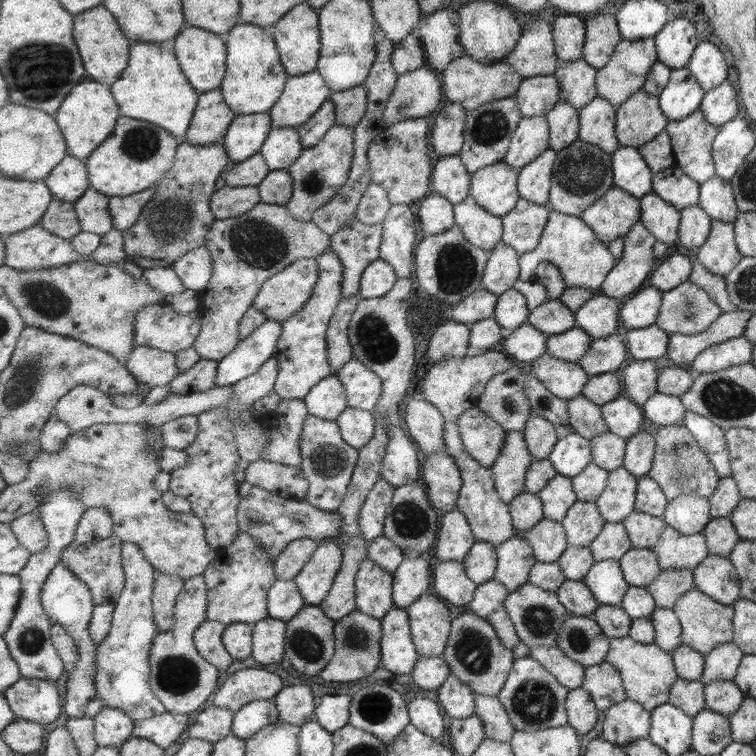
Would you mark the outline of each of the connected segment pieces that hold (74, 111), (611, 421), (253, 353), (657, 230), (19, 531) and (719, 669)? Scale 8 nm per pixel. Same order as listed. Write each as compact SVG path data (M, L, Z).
M90 78L78 84L71 92L71 96L65 100L55 117L60 124L68 143L68 154L87 160L97 147L112 135L117 126L118 119L122 116L120 106L116 102L111 85L101 84L97 81L89 82Z
M617 397L602 406L602 412L611 432L625 437L627 440L635 436L646 416L637 406L637 402L630 398Z
M267 320L223 360L218 361L216 387L233 386L256 374L278 352L283 325Z
M655 192L645 195L640 201L642 206L640 222L657 237L659 242L671 244L678 237L677 222L680 222L680 211Z
M36 511L13 519L10 524L21 544L24 544L33 555L43 552L48 547L48 530Z
M732 642L718 644L704 655L704 670L699 678L700 683L705 685L712 680L732 680L743 655L741 649Z

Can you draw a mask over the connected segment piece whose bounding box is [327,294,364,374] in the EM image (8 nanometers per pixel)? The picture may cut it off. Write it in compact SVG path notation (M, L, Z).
M360 294L342 298L337 312L331 320L327 332L327 345L329 348L330 365L333 374L337 374L353 358L353 348L349 339L349 326L355 316L359 302L364 298Z

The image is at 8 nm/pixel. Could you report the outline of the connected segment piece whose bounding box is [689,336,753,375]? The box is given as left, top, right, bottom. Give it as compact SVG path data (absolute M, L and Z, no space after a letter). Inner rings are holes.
M737 336L702 351L693 359L689 369L693 374L701 375L723 371L725 368L735 367L736 364L750 362L752 348L743 336Z

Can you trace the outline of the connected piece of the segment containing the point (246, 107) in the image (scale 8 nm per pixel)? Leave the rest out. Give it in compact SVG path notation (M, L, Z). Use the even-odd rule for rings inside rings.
M240 22L226 35L228 71L220 89L227 105L237 115L269 113L281 98L290 74L280 59L280 49L271 30L255 24Z

